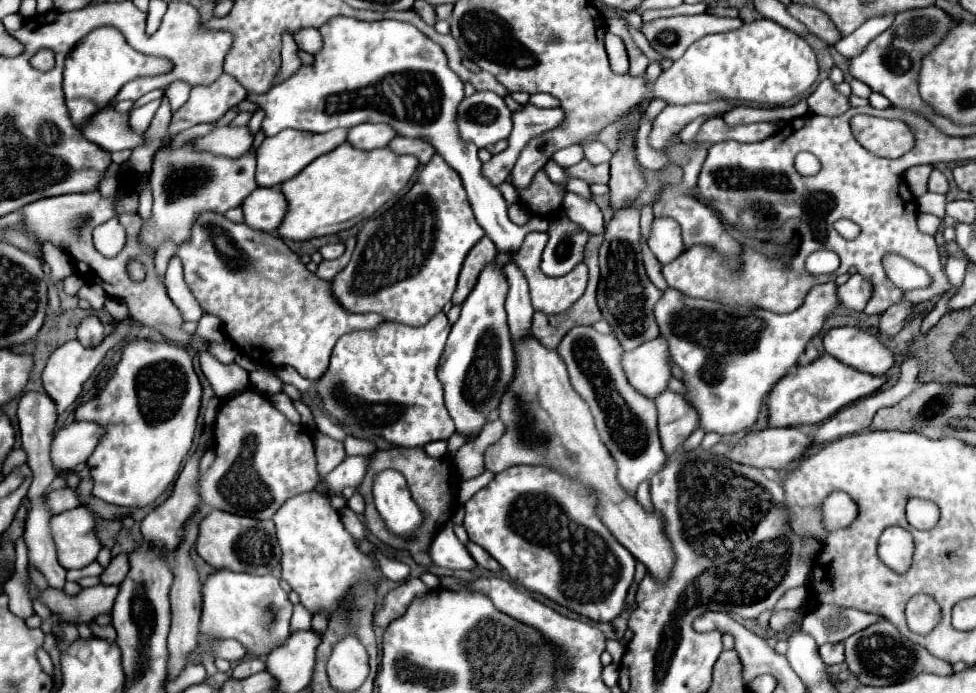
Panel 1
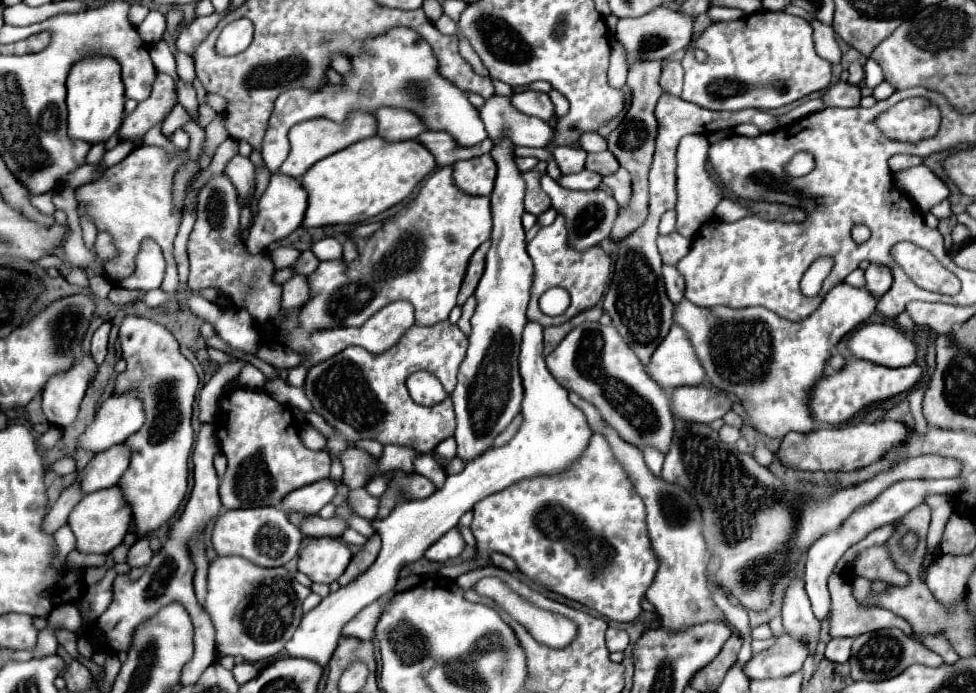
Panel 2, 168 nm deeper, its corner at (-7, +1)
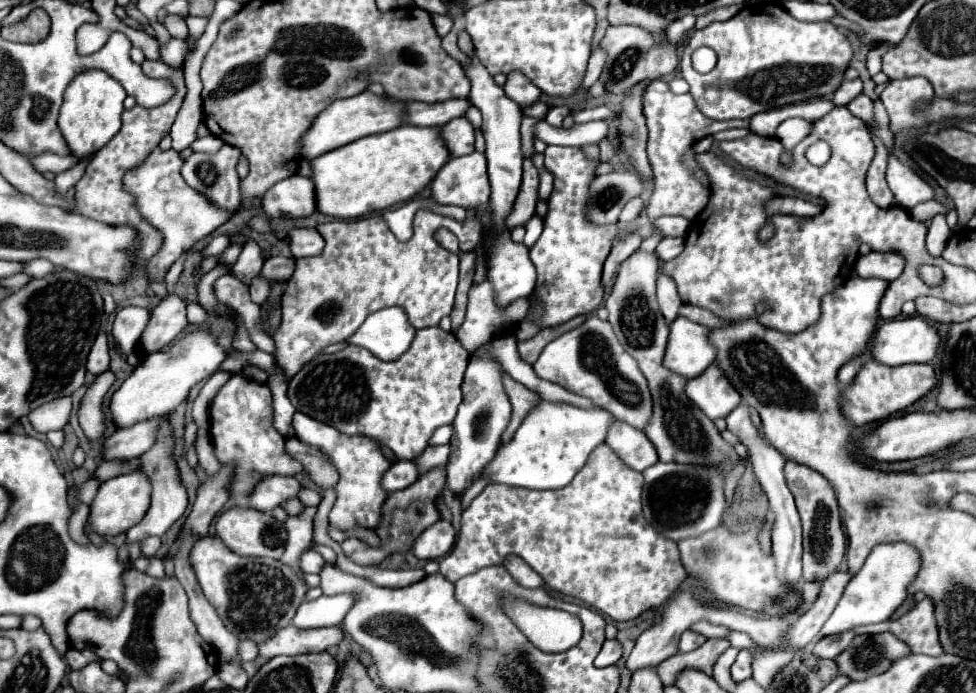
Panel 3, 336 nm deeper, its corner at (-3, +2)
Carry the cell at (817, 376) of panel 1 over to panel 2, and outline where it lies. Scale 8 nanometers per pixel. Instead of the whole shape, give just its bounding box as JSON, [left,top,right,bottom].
[811,360,923,424]

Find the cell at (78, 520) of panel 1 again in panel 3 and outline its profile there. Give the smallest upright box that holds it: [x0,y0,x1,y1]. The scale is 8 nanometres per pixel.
[87,471,151,537]

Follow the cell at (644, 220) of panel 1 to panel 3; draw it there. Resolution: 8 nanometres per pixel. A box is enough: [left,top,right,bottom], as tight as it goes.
[655,237,685,263]

